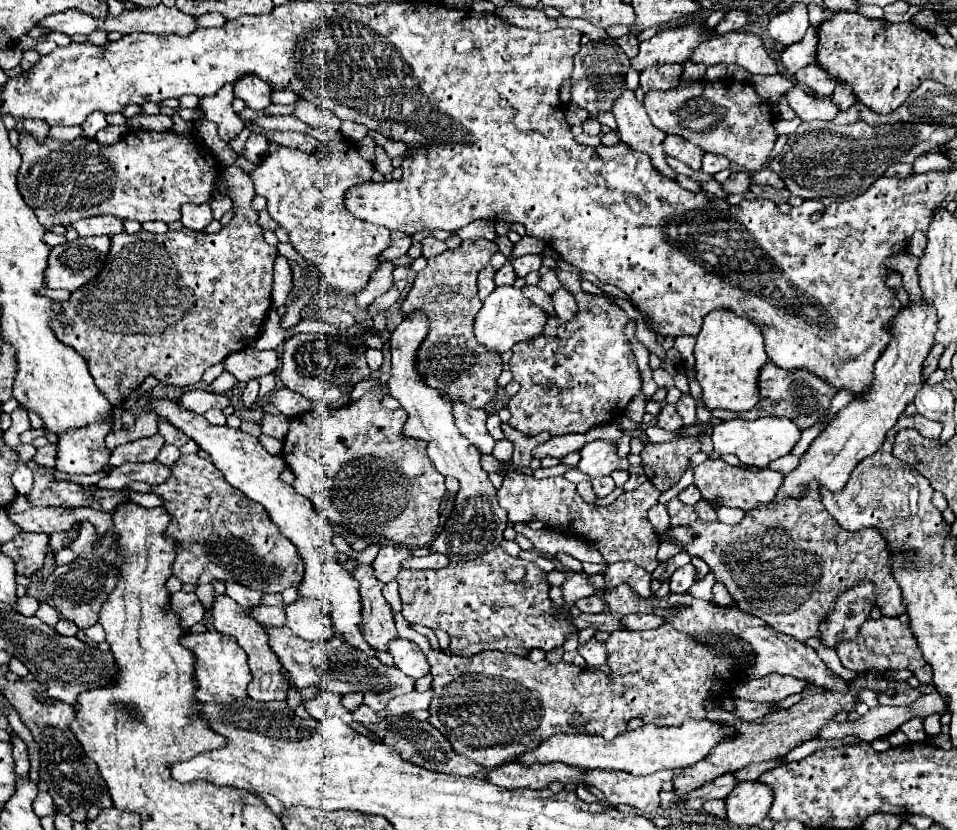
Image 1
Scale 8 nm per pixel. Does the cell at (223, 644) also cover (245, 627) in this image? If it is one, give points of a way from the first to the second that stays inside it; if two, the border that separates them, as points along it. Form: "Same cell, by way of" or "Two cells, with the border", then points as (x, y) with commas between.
Two cells, with the border (216, 631), (234, 637), (238, 645), (247, 653), (251, 673), (251, 681), (247, 688), (249, 698)

